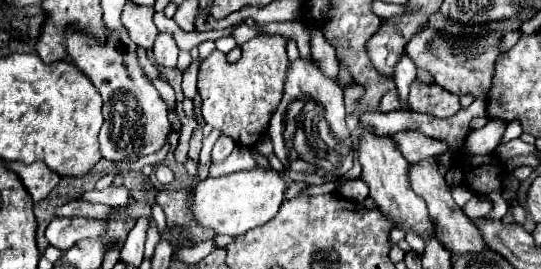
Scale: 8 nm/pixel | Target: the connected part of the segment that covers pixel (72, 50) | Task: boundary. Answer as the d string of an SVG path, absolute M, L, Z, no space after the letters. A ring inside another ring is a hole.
M107 30L107 42L97 44L83 32L67 32L67 48L73 64L93 82L103 98L103 128L99 134L101 156L111 162L135 162L141 156L157 152L169 134L167 104L143 74L137 62L137 44L131 42L127 30Z

